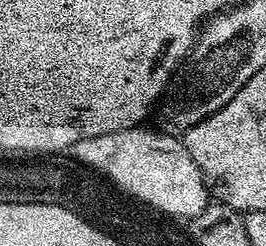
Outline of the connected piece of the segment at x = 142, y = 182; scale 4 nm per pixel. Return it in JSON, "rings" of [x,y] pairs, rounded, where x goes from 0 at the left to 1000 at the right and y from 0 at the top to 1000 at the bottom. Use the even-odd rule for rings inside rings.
{"rings":[[[523,537],[391,553],[289,585],[286,614],[308,646],[357,667],[429,732],[515,785],[541,813],[639,850],[658,870],[718,866],[744,878],[782,825],[782,748],[759,699],[707,626],[695,581],[665,549],[609,537],[598,553],[538,553]]]}

